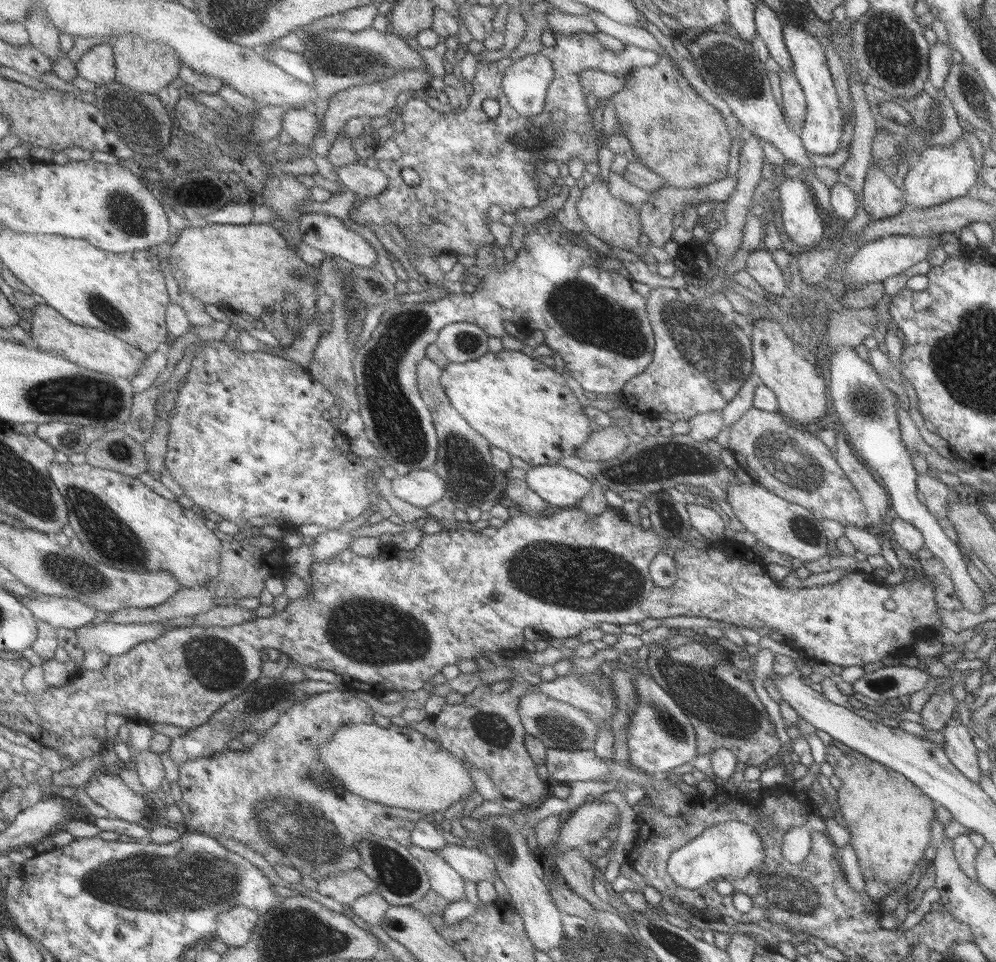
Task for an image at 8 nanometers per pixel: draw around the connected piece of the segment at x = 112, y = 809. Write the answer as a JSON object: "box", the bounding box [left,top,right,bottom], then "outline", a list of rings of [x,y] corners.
{"box":[85,769,147,823],"outline":[[[102,769],[85,785],[85,792],[95,803],[105,808],[110,816],[132,823],[140,823],[145,818],[145,808],[147,808],[145,798],[133,792],[119,775],[113,776]]]}

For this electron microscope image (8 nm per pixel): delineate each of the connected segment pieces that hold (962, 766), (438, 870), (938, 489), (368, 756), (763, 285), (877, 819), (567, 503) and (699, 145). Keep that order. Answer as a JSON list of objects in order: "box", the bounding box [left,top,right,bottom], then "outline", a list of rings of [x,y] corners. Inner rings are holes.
[{"box":[941,712,980,784],"outline":[[[952,712],[949,720],[946,720],[941,732],[943,735],[941,748],[949,762],[963,777],[977,784],[980,775],[977,767],[977,748],[955,712]]]},{"box":[409,845,465,903],"outline":[[[417,845],[409,850],[424,864],[435,892],[450,903],[465,899],[465,879],[437,851]]]},{"box":[916,472,949,519],"outline":[[[930,472],[923,475],[916,475],[916,493],[922,494],[923,505],[935,519],[945,519],[945,505],[949,490],[945,484],[931,477]]]},{"box":[320,724,477,812],"outline":[[[348,724],[342,726],[329,742],[320,746],[321,766],[333,779],[341,781],[347,790],[358,794],[371,802],[378,802],[393,808],[404,808],[413,812],[445,812],[451,804],[469,800],[477,788],[469,774],[466,762],[445,750],[438,742],[409,726],[399,727],[389,724],[387,727],[373,724]]]},{"box":[745,249,788,295],"outline":[[[759,249],[749,252],[745,261],[745,270],[757,282],[759,288],[770,295],[788,294],[780,268],[775,265],[769,251]]]},{"box":[824,741,935,885],"outline":[[[831,741],[830,745],[826,746],[824,762],[831,766],[833,769],[833,775],[839,779],[839,782],[841,782],[841,786],[836,790],[839,812],[841,812],[841,816],[845,819],[847,831],[850,834],[848,843],[853,847],[854,853],[857,855],[862,877],[873,875],[873,877],[878,878],[886,885],[894,882],[905,882],[908,876],[913,874],[913,868],[916,866],[918,860],[921,860],[921,857],[923,857],[923,850],[925,850],[925,847],[928,846],[928,842],[930,841],[930,836],[928,834],[930,834],[932,820],[935,819],[934,802],[930,798],[924,797],[923,793],[919,792],[919,789],[913,786],[911,782],[907,782],[903,776],[899,776],[899,774],[893,772],[893,770],[889,770],[889,768],[885,768],[885,766],[873,762],[863,755],[856,754],[849,748],[842,748],[841,744],[837,741]]]},{"box":[526,466,591,509],"outline":[[[535,466],[527,470],[526,482],[545,502],[571,509],[591,491],[591,482],[565,466]]]},{"box":[607,57,731,189],"outline":[[[658,57],[657,60],[657,64],[653,67],[636,67],[630,70],[628,72],[627,81],[625,81],[625,85],[623,85],[623,89],[616,91],[615,94],[607,99],[607,101],[611,101],[611,104],[613,104],[615,114],[617,115],[615,133],[627,135],[627,140],[631,142],[633,152],[639,156],[639,164],[645,166],[645,168],[649,169],[652,173],[658,174],[664,180],[665,186],[678,189],[696,189],[697,187],[725,178],[727,174],[726,168],[729,159],[731,139],[729,133],[727,133],[727,127],[725,123],[723,123],[721,113],[696,94],[692,86],[683,78],[679,70],[676,69],[676,66],[672,64],[671,60],[665,59],[665,57]]]}]

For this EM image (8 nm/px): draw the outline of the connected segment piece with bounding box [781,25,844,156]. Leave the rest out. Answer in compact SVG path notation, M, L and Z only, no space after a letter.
M787 25L781 26L781 38L791 60L791 73L801 87L806 104L804 121L798 132L799 140L803 149L810 155L833 155L840 148L839 138L844 127L844 112L833 88L823 47L809 33Z

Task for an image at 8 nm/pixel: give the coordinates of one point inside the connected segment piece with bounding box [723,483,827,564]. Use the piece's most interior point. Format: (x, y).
(780, 526)

